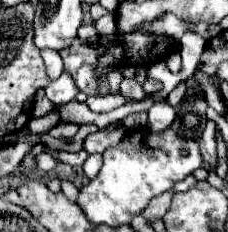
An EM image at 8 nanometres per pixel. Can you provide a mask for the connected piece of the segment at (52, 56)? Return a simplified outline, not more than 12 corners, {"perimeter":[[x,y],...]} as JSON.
{"perimeter":[[41,51],[47,75],[57,79],[63,73],[63,61],[57,51]]}

